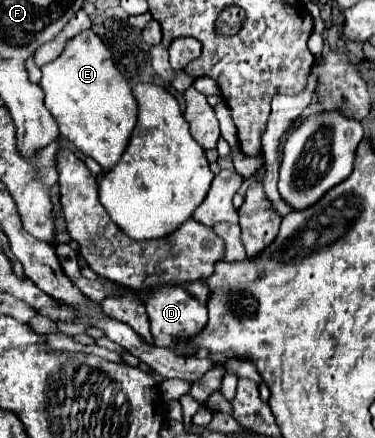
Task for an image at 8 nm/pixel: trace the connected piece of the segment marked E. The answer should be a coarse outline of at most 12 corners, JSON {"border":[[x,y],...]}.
{"border":[[89,29],[41,71],[61,135],[103,173],[137,101]]}

